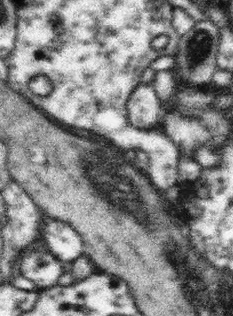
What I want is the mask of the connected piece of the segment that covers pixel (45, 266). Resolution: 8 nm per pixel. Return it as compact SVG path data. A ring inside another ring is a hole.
M24 247L17 256L20 274L34 282L39 290L57 285L57 280L65 272L62 261L55 260L49 251Z

